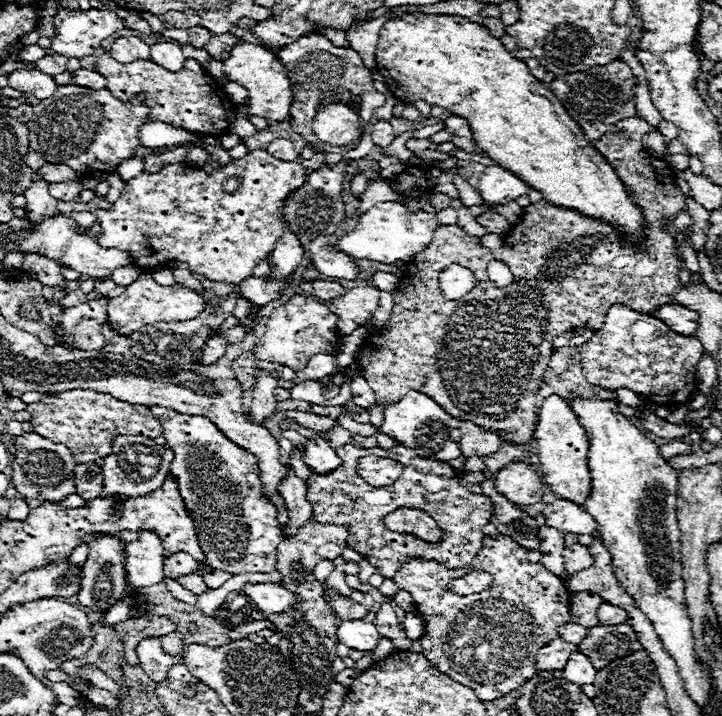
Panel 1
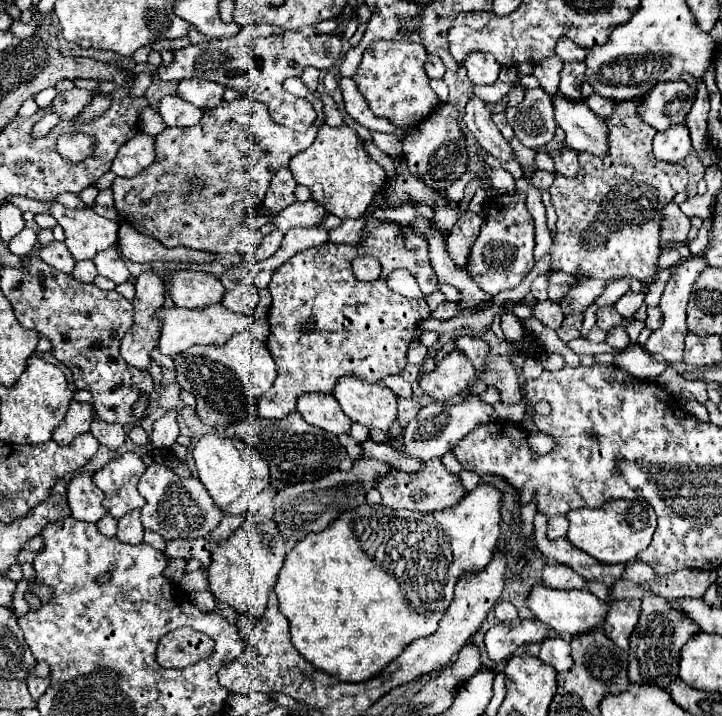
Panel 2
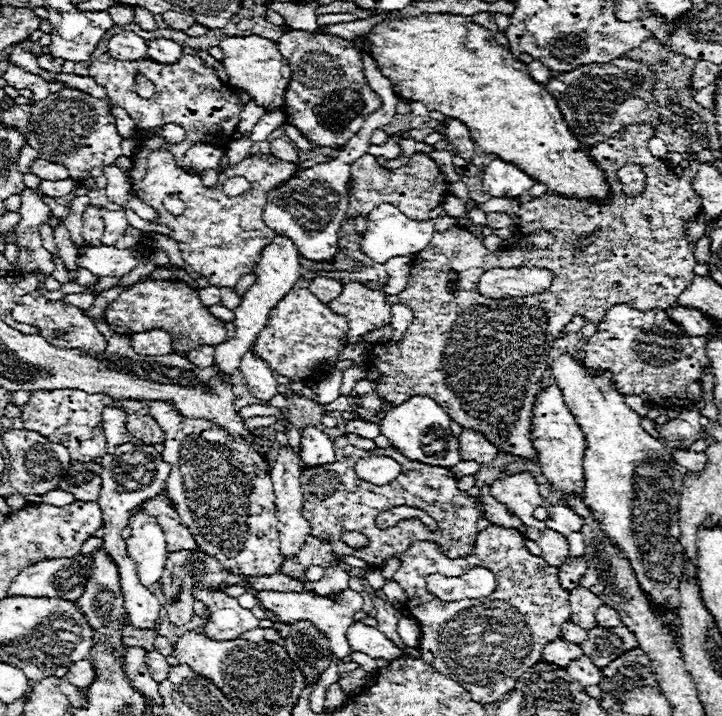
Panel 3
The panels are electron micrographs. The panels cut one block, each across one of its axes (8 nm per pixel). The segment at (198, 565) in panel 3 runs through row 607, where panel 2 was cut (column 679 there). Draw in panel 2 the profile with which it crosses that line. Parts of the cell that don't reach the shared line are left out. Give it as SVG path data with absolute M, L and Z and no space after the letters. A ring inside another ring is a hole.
M640 98L624 102L614 100L614 112L604 118L608 126L608 154L592 156L580 152L579 170L574 178L566 178L556 172L556 180L550 188L552 206L558 214L558 232L554 244L550 246L554 272L600 280L618 280L624 276L632 276L644 284L656 278L660 256L660 212L678 192L686 188L688 172L680 164L656 160L656 156L652 154L652 138L656 130L640 120L640 112L636 112L636 108L640 108Z

